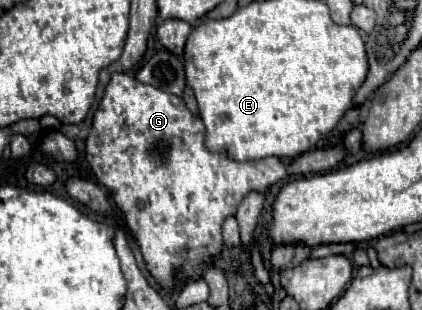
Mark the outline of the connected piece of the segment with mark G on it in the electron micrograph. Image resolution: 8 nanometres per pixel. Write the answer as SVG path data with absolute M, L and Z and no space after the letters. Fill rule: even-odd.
M113 74L99 110L93 116L93 128L87 138L87 160L97 180L113 192L113 200L123 212L125 222L141 248L147 270L169 292L181 290L185 282L199 280L207 264L223 252L221 224L227 216L235 216L247 192L263 192L269 184L285 180L293 174L305 176L327 172L341 166L345 160L345 150L341 146L333 146L301 154L287 166L277 156L269 156L259 162L231 162L223 154L209 152L203 146L203 136L205 126L201 118L187 110L181 96L163 92L151 84L143 84L131 74ZM137 202L143 202L141 210L137 208Z

